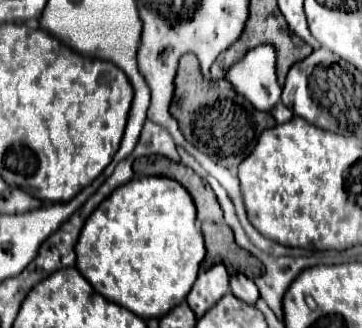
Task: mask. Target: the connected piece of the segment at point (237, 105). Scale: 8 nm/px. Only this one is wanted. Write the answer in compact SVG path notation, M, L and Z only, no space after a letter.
M191 53L183 55L179 61L175 77L175 93L169 111L179 121L185 139L227 169L237 169L237 165L257 145L259 135L265 129L277 125L269 113L257 111L247 99L237 95L231 85L223 83L223 91L213 91L213 87L201 77L199 61Z

